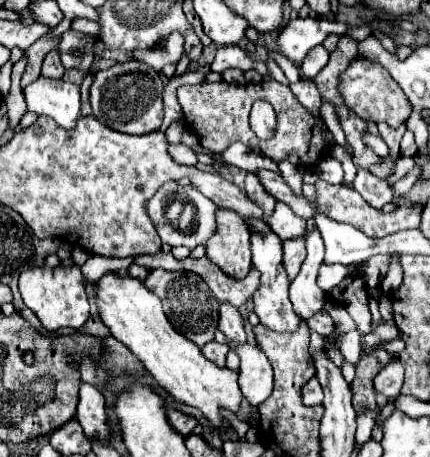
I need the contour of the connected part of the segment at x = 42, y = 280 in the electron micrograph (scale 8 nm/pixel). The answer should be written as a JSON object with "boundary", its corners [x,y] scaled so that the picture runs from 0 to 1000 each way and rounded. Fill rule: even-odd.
{"boundary":[[[181,580],[167,584],[79,584],[47,602],[47,641],[60,672],[93,698],[112,724],[135,724],[140,716],[191,716],[209,694],[209,663],[195,628],[195,606]]]}

